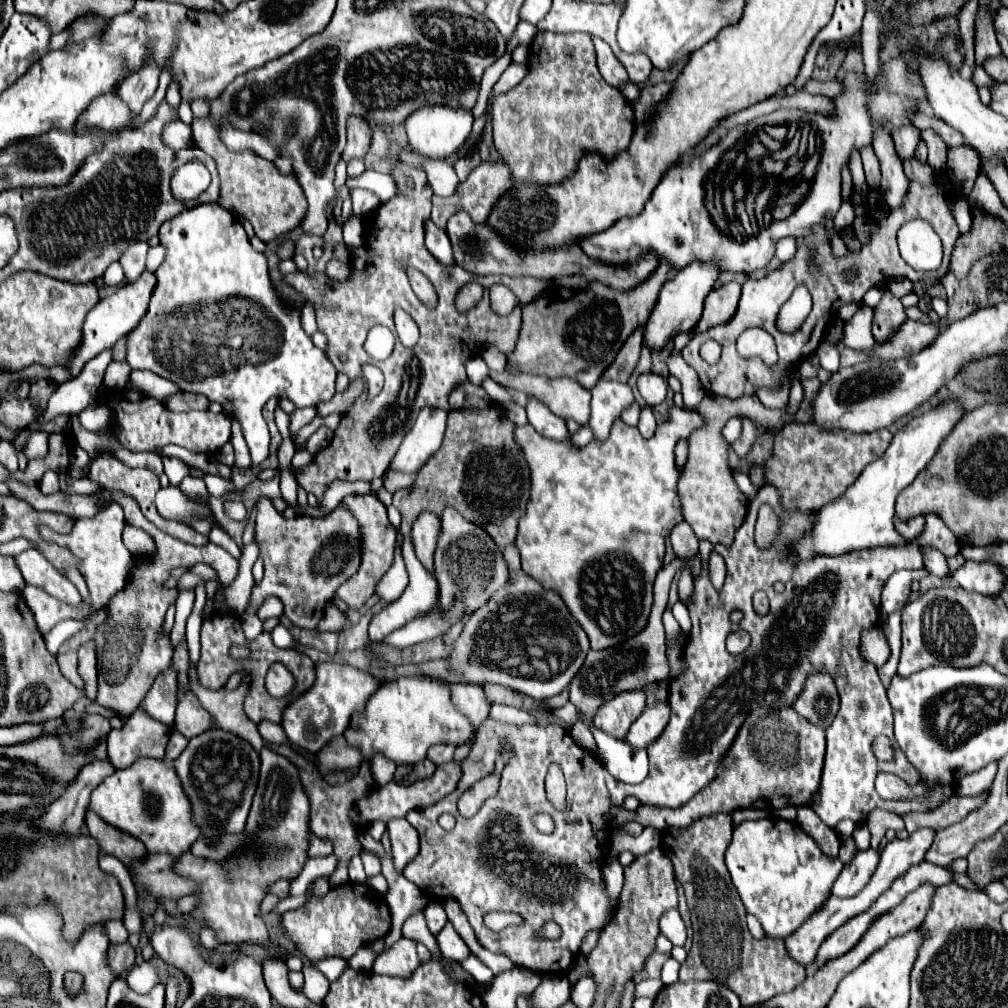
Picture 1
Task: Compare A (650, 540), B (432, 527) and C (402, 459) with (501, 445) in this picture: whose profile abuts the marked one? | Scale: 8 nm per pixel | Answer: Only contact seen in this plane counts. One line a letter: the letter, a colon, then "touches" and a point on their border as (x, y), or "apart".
A: touches (528, 478)
B: touches (419, 514)
C: touches (439, 446)

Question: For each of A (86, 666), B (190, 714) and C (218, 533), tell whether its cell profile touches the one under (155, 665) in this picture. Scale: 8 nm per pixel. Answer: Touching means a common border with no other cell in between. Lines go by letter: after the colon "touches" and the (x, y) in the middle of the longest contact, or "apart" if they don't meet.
A: touches (96, 669)
B: apart
C: touches (225, 549)

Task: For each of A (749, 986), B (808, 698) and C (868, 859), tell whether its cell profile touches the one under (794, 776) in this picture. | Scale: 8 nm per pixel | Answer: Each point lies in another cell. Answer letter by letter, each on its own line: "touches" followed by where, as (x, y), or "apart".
A: touches (696, 819)
B: touches (807, 718)
C: apart

